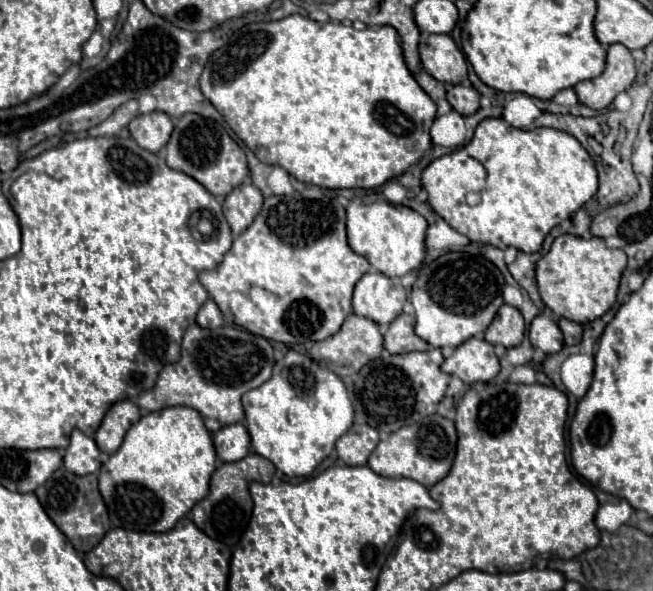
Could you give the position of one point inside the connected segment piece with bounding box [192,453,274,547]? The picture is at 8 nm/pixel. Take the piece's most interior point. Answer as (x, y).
(224, 513)

